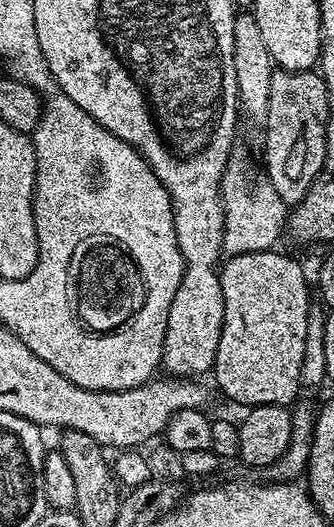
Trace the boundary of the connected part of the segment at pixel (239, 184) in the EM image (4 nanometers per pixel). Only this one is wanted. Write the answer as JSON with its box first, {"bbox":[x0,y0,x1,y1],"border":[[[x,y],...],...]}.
{"bbox":[221,148,285,256],"border":[[[242,148],[236,149],[227,162],[221,193],[223,195],[223,254],[230,256],[272,249],[276,245],[275,241],[278,240],[279,233],[282,235],[285,230],[285,207],[271,182],[266,180],[251,182],[251,162]]]}

